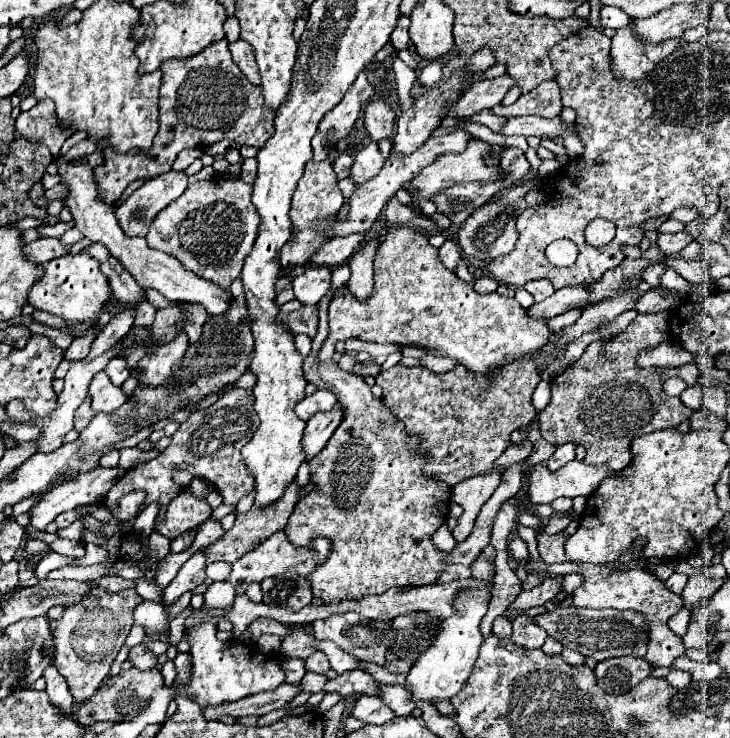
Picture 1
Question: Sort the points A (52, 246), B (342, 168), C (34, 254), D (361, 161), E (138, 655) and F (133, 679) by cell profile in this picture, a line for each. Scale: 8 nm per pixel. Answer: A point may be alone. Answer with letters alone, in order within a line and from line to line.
A C
B
D
E
F

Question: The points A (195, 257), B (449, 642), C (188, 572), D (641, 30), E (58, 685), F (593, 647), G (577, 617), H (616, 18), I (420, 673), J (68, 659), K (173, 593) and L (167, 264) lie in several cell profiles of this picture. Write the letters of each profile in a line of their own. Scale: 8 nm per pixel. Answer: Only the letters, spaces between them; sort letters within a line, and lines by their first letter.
A
B I
C K
D
E
F G
H
J
L

